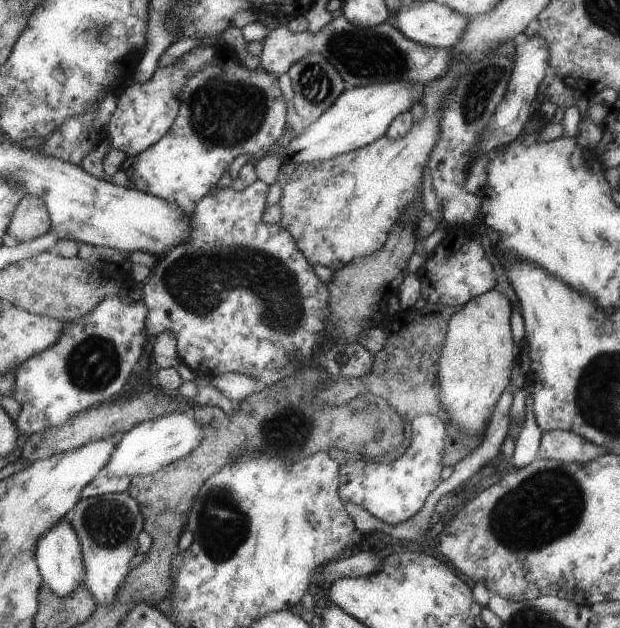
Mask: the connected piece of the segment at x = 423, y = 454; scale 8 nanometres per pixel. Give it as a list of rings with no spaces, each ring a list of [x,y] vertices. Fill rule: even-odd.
[[[434,414],[419,415],[412,420],[412,442],[396,460],[386,463],[350,461],[342,465],[342,487],[339,492],[343,501],[350,501],[366,509],[371,515],[387,524],[397,526],[413,518],[428,501],[429,495],[442,483],[443,457],[449,441],[449,428],[445,420]]]

